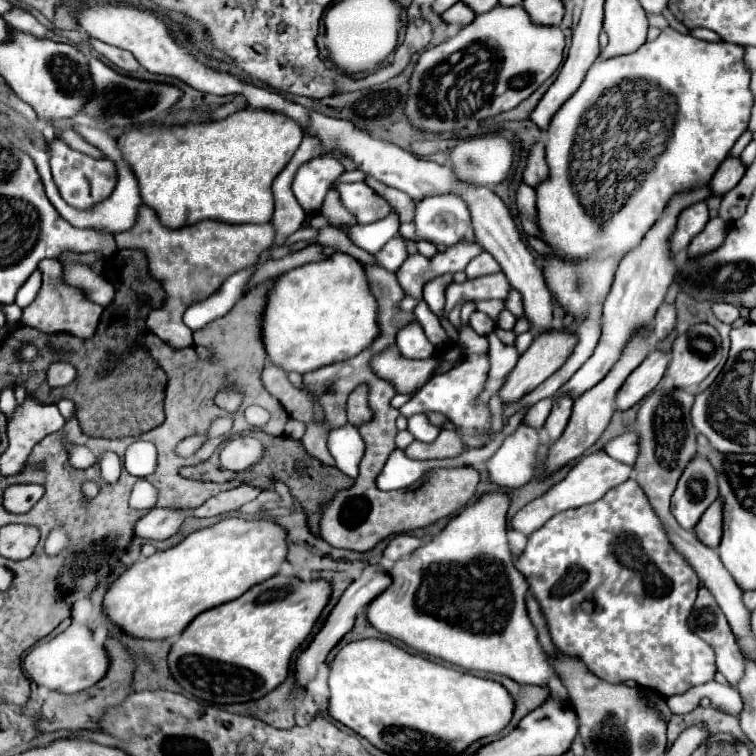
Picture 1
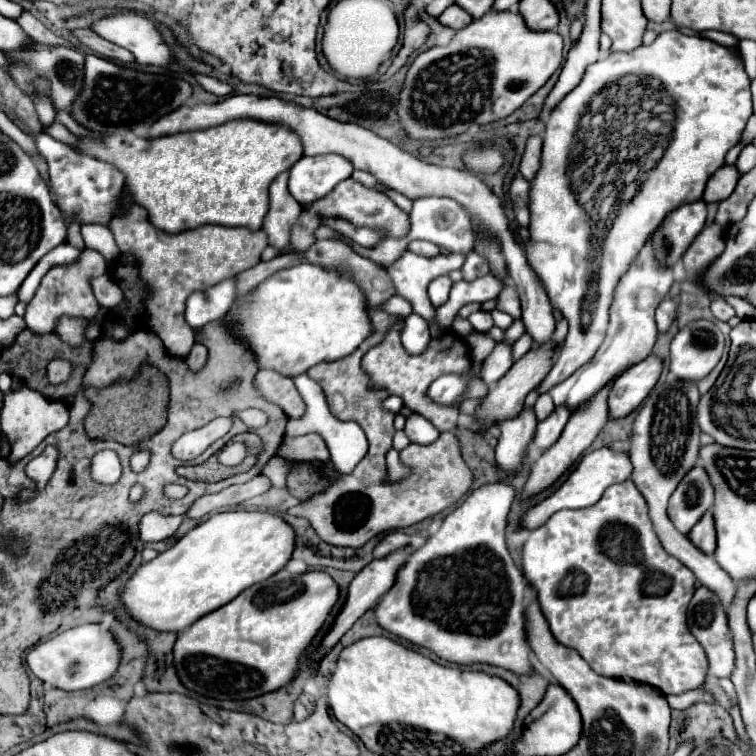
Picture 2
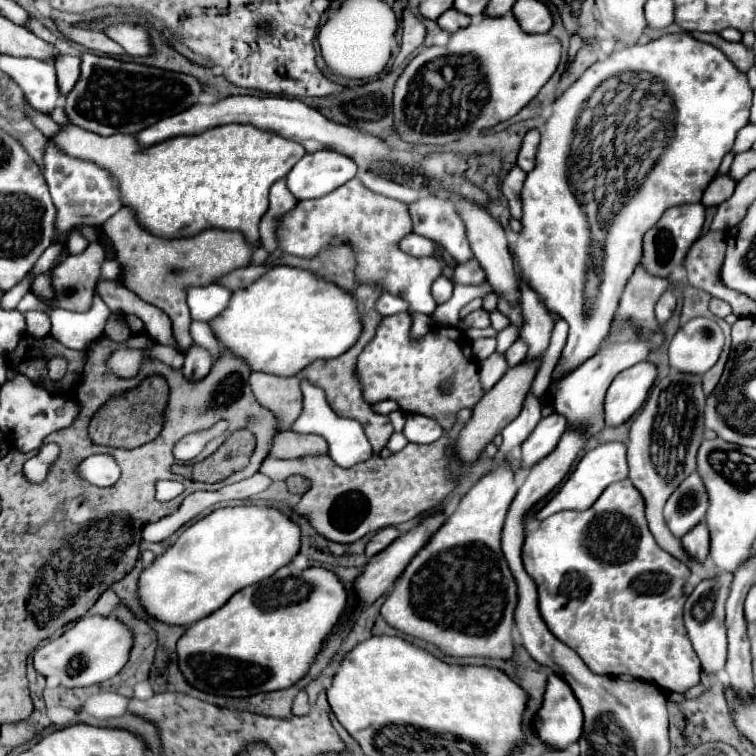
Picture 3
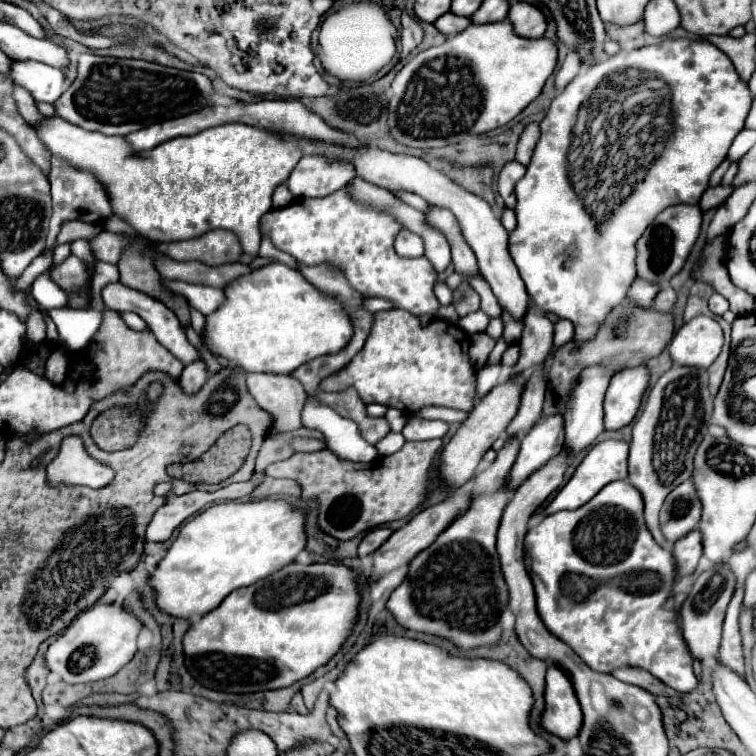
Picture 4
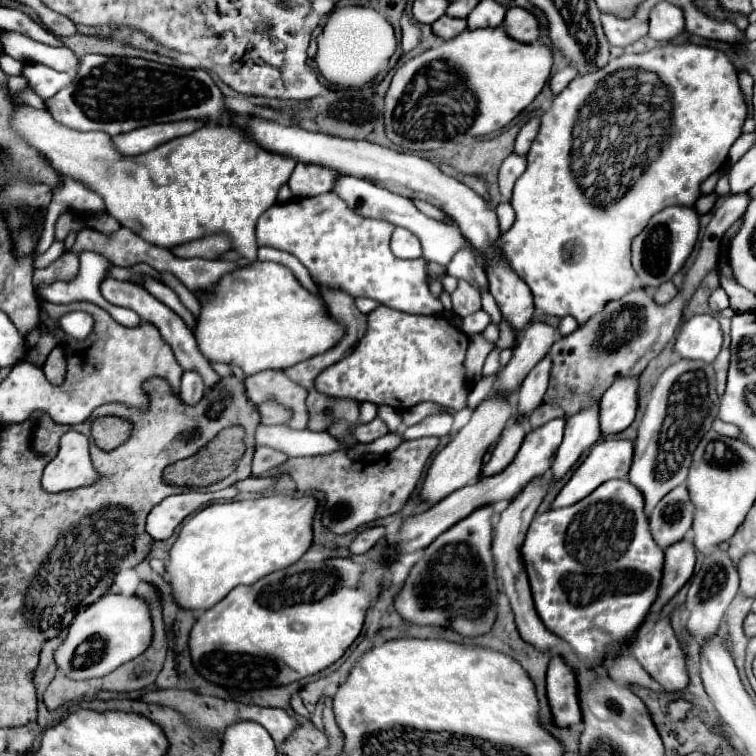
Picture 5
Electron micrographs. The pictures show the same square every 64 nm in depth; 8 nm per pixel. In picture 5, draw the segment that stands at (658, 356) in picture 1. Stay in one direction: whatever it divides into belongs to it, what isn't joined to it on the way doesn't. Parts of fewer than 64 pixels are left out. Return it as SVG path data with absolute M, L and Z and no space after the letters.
M638 376L618 378L600 398L602 434L618 434L628 428L638 410Z

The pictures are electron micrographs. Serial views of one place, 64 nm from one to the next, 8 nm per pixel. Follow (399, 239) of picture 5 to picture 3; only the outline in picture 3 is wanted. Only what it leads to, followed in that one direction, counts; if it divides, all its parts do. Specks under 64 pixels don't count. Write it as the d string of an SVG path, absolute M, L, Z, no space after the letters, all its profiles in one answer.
M408 234L398 246L402 252L412 254L412 256L430 256L430 254L434 254L434 248L436 248L432 240L426 240L426 238L414 236L414 234Z

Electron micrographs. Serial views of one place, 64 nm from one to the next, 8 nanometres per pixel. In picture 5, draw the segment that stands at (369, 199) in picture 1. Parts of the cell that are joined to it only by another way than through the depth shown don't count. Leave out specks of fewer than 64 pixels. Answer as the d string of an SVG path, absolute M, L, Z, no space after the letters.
M334 192L314 198L294 198L268 208L256 228L260 246L274 246L294 254L308 272L334 288L346 288L352 296L382 302L394 310L410 314L442 314L442 302L430 294L428 264L424 258L400 260L390 250L394 224L358 216Z

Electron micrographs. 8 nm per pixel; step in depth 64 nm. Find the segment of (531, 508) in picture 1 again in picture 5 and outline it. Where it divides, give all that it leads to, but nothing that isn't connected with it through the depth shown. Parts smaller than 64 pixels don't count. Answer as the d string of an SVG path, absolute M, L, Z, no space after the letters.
M602 440L602 442L596 442L592 446L590 454L586 456L586 460L578 466L578 470L572 474L572 478L568 480L568 484L560 490L560 494L556 496L556 500L552 502L550 508L566 508L566 506L572 506L572 504L584 500L588 494L592 494L606 480L626 478L628 472L630 472L632 456L634 456L632 446L634 446L634 442L630 442L630 440Z

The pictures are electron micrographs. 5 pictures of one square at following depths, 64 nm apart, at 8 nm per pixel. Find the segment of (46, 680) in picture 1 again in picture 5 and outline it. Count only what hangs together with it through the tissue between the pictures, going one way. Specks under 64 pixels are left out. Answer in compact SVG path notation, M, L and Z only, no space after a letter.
M106 594L84 612L80 612L64 642L54 650L54 662L60 672L72 680L102 678L114 672L118 666L140 656L152 640L152 622L148 606L142 598Z

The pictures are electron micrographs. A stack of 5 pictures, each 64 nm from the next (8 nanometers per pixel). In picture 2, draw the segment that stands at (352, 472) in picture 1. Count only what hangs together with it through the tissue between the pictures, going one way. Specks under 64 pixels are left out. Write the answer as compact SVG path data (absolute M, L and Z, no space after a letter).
M300 374L300 376L294 376L292 378L300 396L304 398L306 402L306 414L298 420L288 420L288 426L286 426L286 434L288 436L304 436L308 432L316 432L320 434L324 439L328 450L330 450L330 456L332 456L332 464L334 468L338 468L340 474L350 474L354 470L354 466L357 465L368 452L368 441L367 438L360 428L358 422L340 422L340 420L334 420L334 416L330 414L328 410L328 404L324 400L324 392L322 388L310 380L306 374Z

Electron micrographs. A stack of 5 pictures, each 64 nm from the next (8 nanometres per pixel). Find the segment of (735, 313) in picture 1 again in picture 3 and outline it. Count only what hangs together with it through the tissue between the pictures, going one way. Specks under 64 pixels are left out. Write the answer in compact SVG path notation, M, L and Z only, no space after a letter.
M712 298L712 300L710 300L710 312L712 312L714 316L718 316L718 318L726 318L728 314L732 314L732 308L730 308L730 304L726 304L724 300Z

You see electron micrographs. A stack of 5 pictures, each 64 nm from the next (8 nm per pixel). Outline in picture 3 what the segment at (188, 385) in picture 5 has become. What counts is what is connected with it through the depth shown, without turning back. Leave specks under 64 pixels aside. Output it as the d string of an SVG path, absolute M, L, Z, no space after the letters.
M192 346L186 352L184 372L186 372L186 378L189 381L196 382L201 380L210 371L213 360L210 357L206 357L206 353L209 352L201 346Z

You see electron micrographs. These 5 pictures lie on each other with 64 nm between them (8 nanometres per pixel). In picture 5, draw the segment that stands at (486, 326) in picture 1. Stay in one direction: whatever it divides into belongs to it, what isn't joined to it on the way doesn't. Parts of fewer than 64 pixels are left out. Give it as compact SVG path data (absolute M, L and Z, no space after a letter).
M478 310L466 318L462 318L462 332L466 332L468 336L472 334L480 334L484 332L484 328L490 324L490 316L484 312L484 310Z

